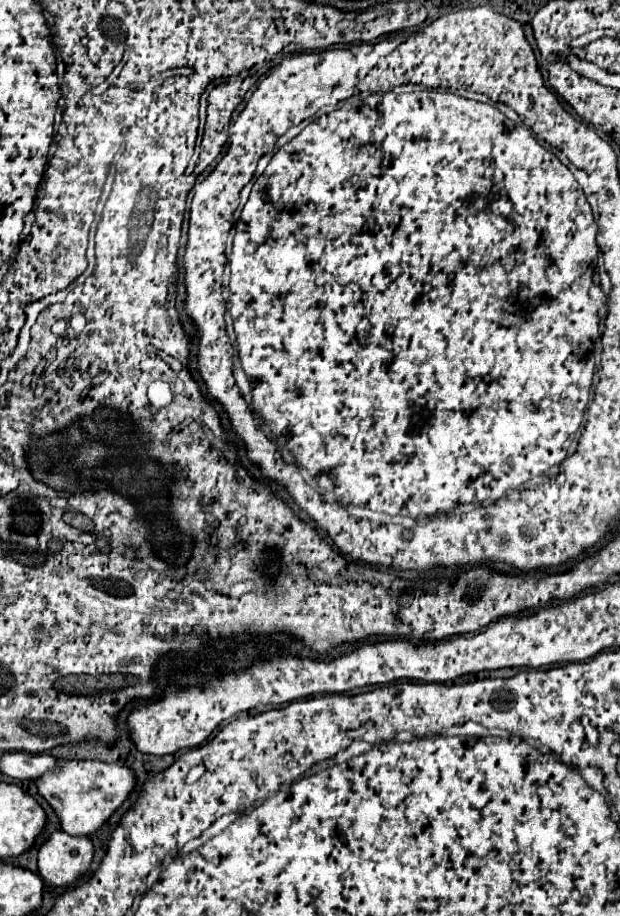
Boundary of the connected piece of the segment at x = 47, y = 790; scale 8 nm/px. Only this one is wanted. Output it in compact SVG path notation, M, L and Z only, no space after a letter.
M57 759L57 767L35 779L39 795L59 817L61 831L69 835L95 833L127 799L135 785L135 773L121 765L87 759Z

